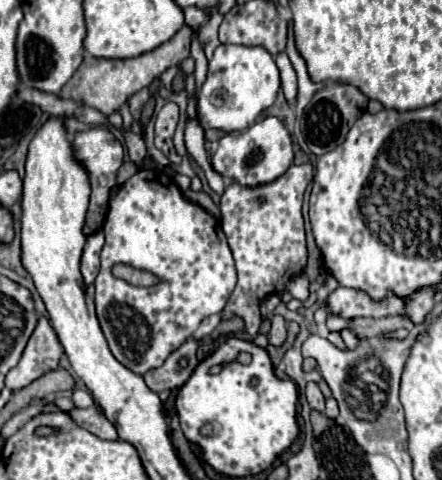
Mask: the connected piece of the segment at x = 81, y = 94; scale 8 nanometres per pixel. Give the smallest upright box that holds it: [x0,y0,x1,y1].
[60,25,194,115]

